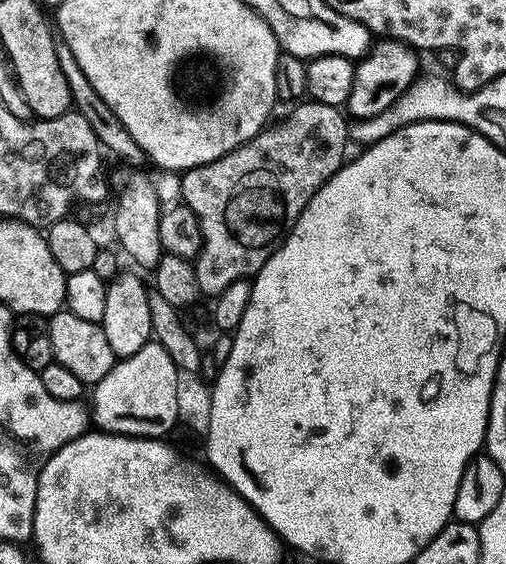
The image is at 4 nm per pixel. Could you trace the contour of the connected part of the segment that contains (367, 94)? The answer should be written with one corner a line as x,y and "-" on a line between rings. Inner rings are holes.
394,38
376,41
355,62
353,92
349,92
349,100
345,104
346,113
352,119
362,120
376,118
381,112
388,110
420,77
418,57
420,55
405,42
397,42

